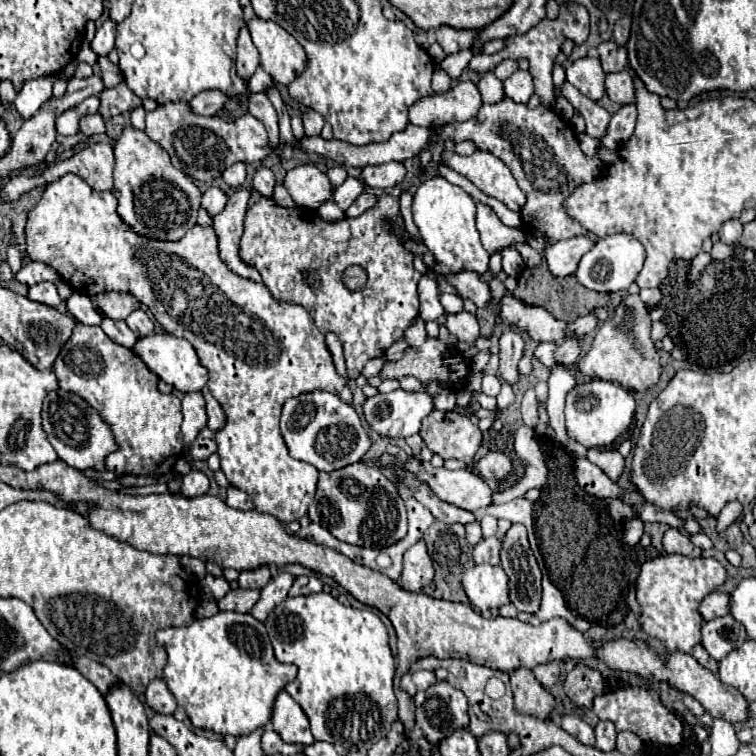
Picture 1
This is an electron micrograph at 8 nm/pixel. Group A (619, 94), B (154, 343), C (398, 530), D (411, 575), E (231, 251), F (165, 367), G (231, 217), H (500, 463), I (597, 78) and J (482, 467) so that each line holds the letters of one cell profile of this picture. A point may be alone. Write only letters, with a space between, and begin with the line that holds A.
A
B F
C
D
E G
H J
I

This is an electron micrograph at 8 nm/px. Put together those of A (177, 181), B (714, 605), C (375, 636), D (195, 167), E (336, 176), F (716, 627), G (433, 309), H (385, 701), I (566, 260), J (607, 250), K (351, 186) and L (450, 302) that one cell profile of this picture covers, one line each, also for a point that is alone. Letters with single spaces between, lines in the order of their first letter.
A
B
C H
D
E
F
G
I
J
K
L

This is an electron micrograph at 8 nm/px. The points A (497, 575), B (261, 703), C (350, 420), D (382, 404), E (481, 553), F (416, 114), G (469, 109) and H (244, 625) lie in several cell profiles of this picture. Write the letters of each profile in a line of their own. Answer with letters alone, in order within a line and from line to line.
A
B H
C
D
E
F G

